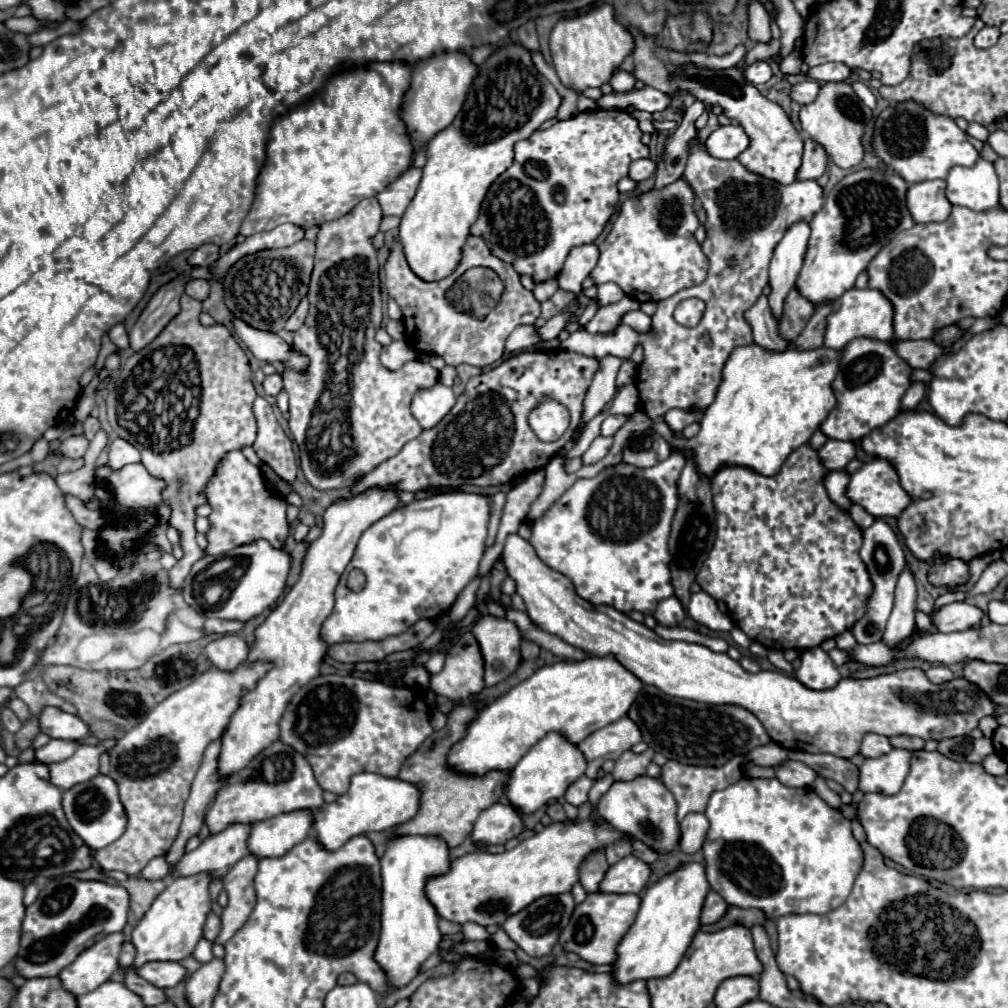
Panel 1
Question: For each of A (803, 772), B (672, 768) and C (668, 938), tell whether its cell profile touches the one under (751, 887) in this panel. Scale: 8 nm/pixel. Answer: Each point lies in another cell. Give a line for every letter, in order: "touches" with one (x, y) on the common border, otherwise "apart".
A: touches (789, 786)
B: touches (717, 790)
C: touches (706, 875)

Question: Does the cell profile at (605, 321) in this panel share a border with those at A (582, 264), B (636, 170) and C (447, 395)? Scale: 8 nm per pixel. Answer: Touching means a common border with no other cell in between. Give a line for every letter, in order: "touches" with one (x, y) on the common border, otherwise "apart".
A: apart
B: apart
C: apart

